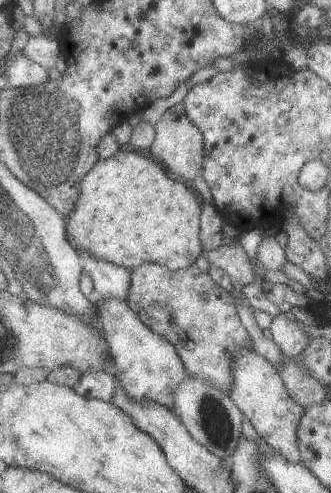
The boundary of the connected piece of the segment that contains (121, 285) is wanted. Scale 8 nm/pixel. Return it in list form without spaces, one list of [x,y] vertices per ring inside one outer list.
[[[77,250],[83,263],[83,273],[92,277],[95,297],[116,298],[127,301],[131,286],[131,271],[124,266],[92,257],[90,253]]]

